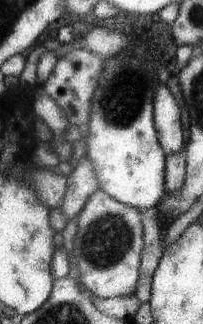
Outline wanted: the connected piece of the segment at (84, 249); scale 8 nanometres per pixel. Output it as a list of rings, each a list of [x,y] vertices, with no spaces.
[[[94,191],[87,199],[81,211],[77,214],[76,234],[74,234],[74,249],[69,253],[74,256],[78,266],[78,282],[90,294],[98,298],[114,298],[134,292],[139,275],[139,260],[143,249],[143,226],[140,223],[140,213],[134,207],[111,199],[104,191]]]

